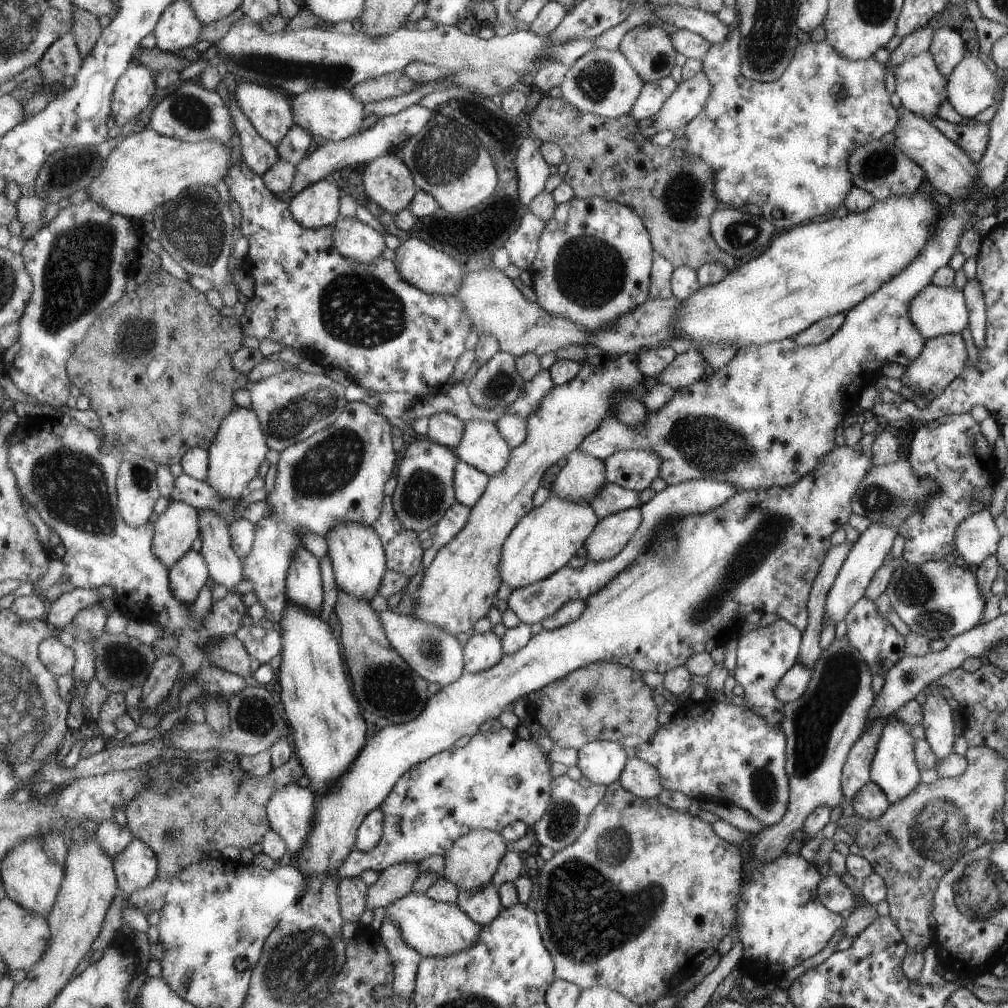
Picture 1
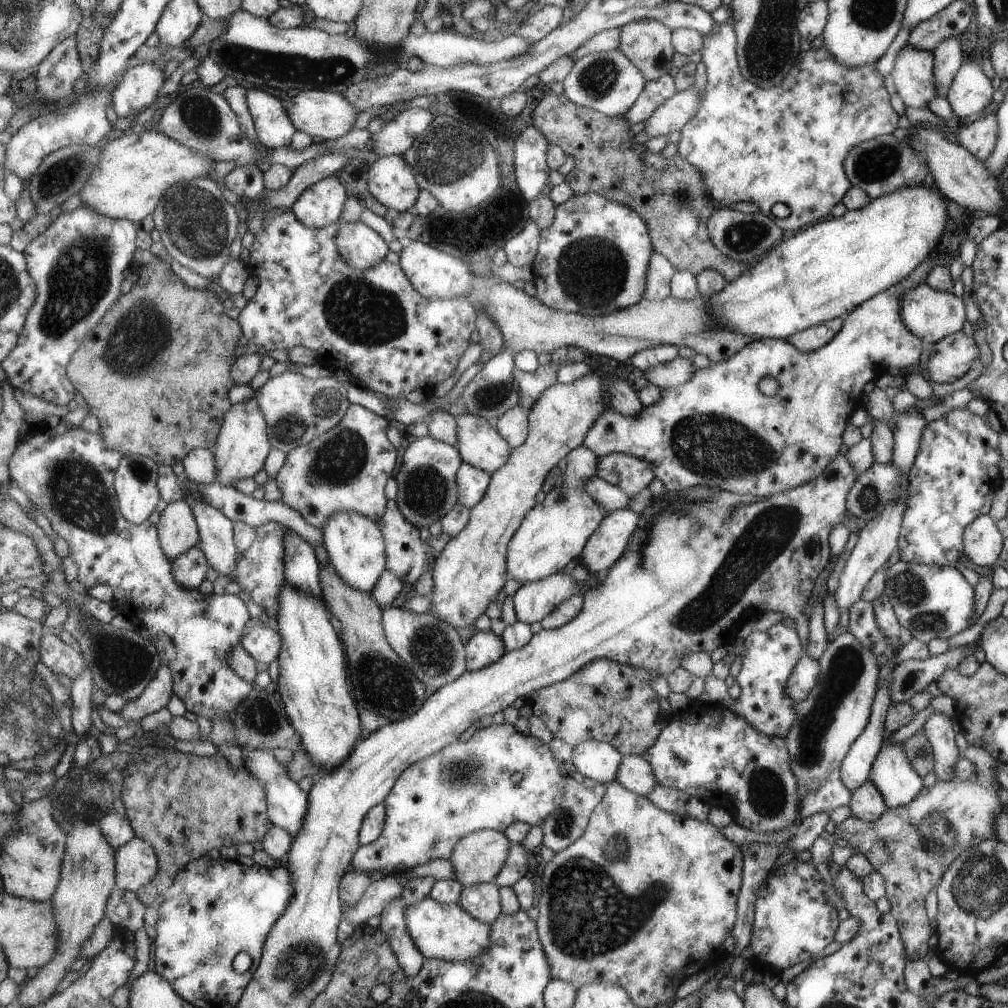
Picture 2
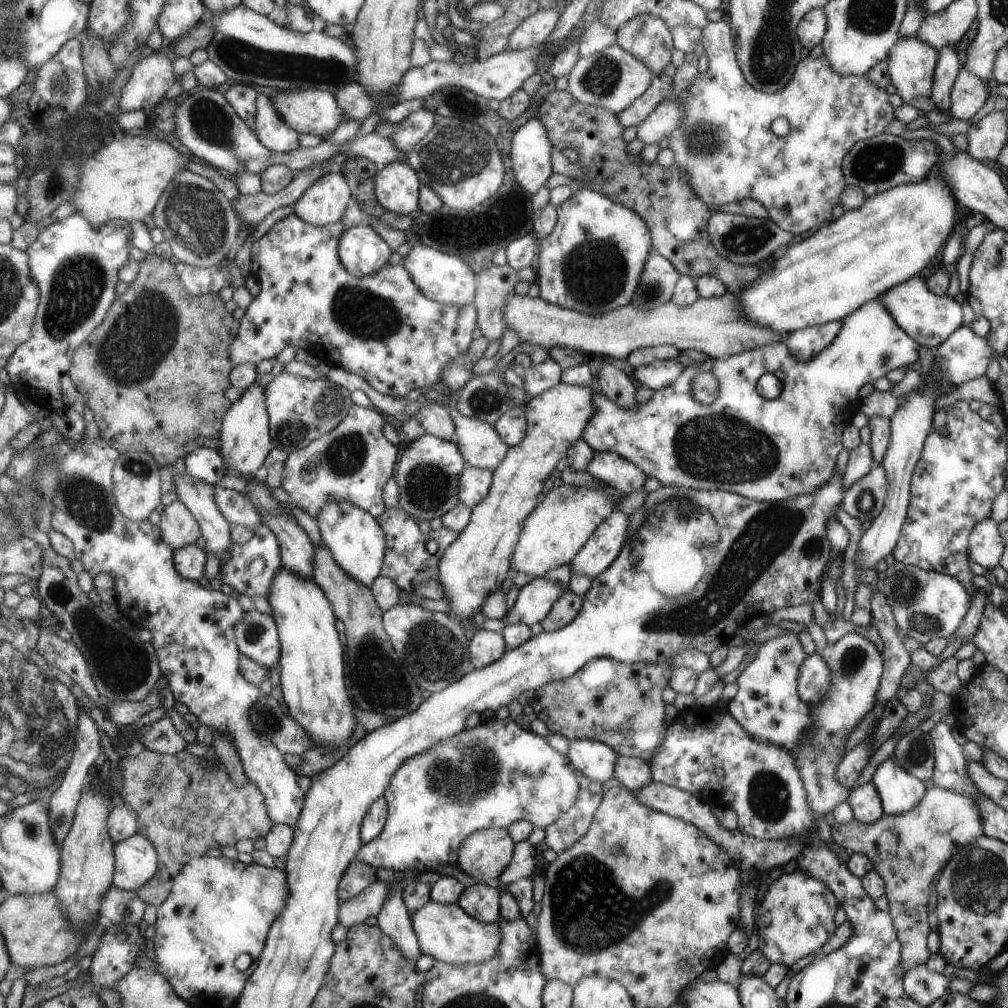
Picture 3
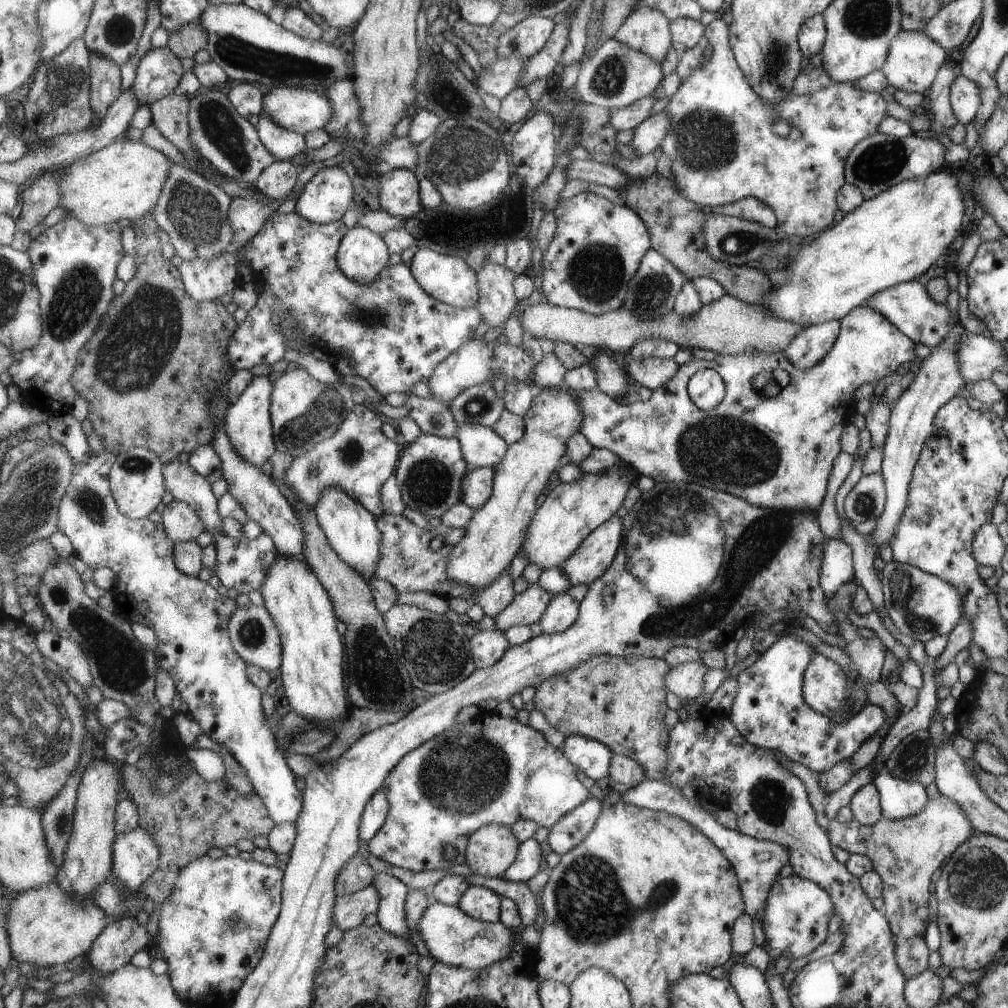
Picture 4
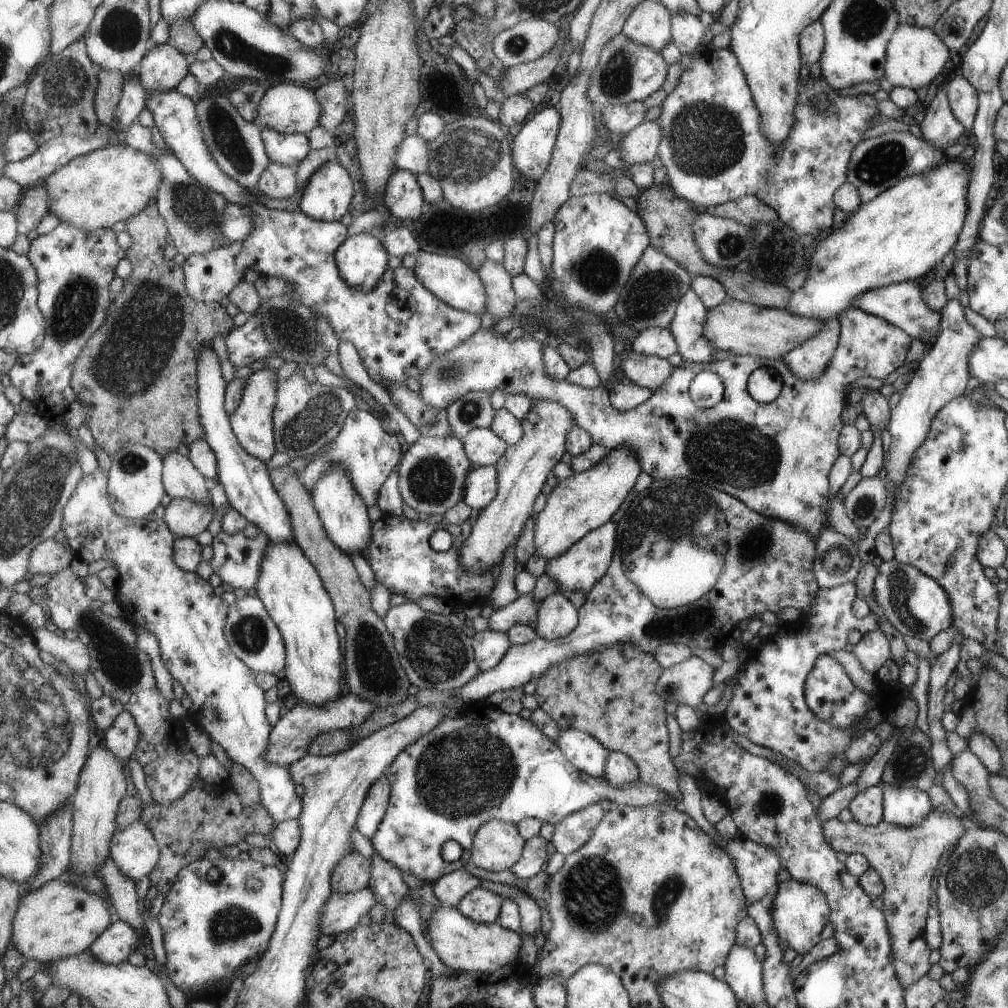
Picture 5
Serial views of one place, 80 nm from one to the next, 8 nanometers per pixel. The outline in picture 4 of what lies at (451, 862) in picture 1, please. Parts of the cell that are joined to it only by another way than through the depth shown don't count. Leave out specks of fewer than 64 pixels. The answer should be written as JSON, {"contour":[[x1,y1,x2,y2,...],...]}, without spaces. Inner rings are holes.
{"contour":[[482,826,469,841,466,863,473,874,497,878,517,860,520,844,510,826]]}

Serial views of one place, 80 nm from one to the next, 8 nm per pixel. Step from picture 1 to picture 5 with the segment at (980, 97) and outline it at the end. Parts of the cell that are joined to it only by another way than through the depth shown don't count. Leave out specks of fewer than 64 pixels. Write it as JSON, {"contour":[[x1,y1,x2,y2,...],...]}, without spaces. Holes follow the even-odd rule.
{"contour":[[956,76,945,82,945,90,952,113,963,124,965,132,969,132,979,108,979,95,975,87,968,79]]}

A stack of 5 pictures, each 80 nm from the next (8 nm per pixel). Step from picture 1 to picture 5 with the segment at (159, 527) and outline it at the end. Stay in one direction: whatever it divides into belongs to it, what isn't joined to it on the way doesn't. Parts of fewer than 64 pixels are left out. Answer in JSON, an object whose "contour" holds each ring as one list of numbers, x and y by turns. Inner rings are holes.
{"contour":[[175,497,165,508,164,519,177,537,199,536,215,518,211,503,200,503,190,498]]}

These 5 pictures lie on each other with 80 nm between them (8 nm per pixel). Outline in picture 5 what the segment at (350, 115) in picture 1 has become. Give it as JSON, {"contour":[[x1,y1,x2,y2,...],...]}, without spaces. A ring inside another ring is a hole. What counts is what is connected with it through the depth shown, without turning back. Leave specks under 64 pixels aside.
{"contour":[[283,82,278,85,271,85,265,93,259,107,257,124,262,128,270,128,280,133,311,133,320,124,323,114,323,107,316,97,314,89,303,87,295,83]]}

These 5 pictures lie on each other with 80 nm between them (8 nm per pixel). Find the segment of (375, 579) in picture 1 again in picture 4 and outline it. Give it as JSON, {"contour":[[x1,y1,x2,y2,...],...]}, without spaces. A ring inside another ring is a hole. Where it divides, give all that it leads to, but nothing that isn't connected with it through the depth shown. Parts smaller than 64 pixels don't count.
{"contour":[[340,486,324,488,320,492,314,510,332,547,341,558,345,559,345,562,354,566,363,577,371,581,376,576,377,565,381,558,383,533,377,526,378,517]]}

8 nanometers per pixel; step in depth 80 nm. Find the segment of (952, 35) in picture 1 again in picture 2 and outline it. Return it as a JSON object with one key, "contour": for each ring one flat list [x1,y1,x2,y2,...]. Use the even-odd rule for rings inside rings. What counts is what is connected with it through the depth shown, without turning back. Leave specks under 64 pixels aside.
{"contour":[[958,37,944,38,932,51,937,96,944,97,952,84,953,77,966,58,961,54]]}

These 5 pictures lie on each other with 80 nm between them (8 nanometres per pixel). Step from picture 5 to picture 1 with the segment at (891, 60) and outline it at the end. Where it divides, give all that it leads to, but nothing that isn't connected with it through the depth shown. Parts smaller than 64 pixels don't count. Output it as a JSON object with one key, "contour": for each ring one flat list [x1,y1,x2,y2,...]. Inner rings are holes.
{"contour":[[927,50,899,63,892,72,894,92,902,110,915,115,935,117,945,98,947,80,941,75,936,61]]}

